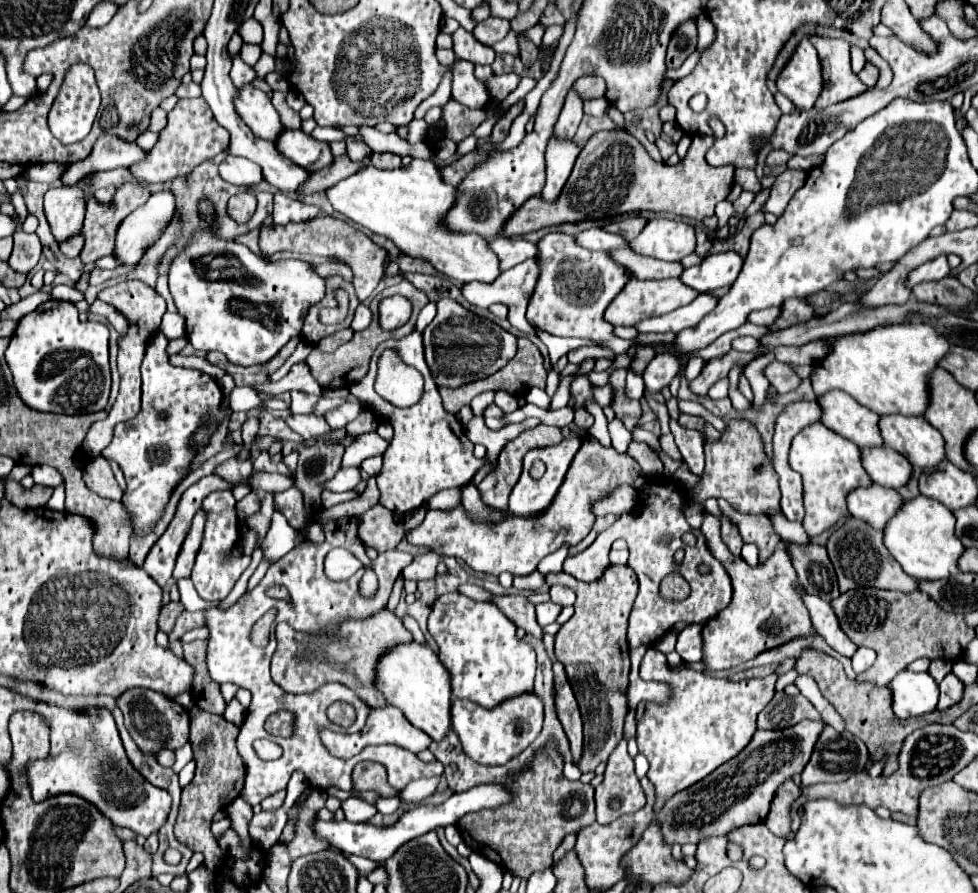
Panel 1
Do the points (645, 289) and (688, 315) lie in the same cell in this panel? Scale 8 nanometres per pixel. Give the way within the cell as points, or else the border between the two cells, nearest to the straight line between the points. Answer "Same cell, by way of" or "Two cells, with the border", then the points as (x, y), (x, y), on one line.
Two cells, with the border (642, 320), (663, 316), (665, 313), (673, 312), (682, 306), (688, 305), (698, 297), (699, 293)

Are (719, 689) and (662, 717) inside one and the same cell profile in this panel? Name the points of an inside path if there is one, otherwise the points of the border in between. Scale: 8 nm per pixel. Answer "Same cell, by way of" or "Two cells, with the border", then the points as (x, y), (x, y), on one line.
Same cell, by way of (693, 702)

